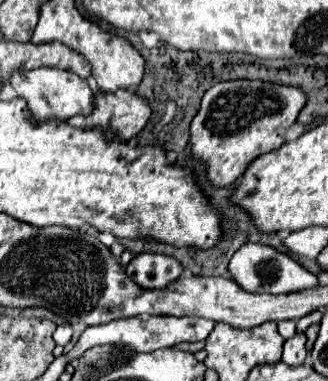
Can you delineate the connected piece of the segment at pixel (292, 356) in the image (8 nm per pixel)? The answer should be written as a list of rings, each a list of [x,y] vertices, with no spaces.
[[[296,333],[288,341],[284,341],[284,351],[282,351],[282,361],[286,365],[300,365],[306,359],[306,335]]]

